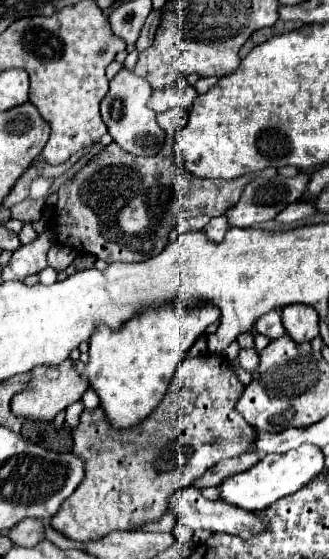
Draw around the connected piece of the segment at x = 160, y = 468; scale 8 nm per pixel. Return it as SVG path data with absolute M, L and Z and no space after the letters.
M206 354L198 358L184 358L178 364L162 402L146 420L132 428L112 428L100 406L96 410L84 410L78 426L72 430L72 454L80 456L84 462L84 480L74 494L62 502L50 524L72 540L88 542L100 540L114 530L136 530L146 522L158 520L166 512L168 498L174 490L190 486L192 480L224 458L234 458L256 450L256 428L250 426L240 412L236 412L236 402L242 392L244 384L232 372L230 362L222 354Z

